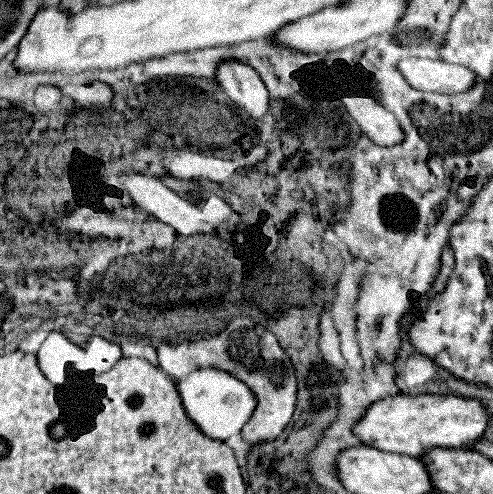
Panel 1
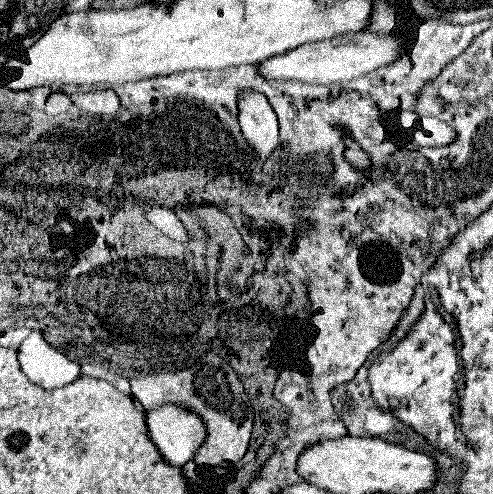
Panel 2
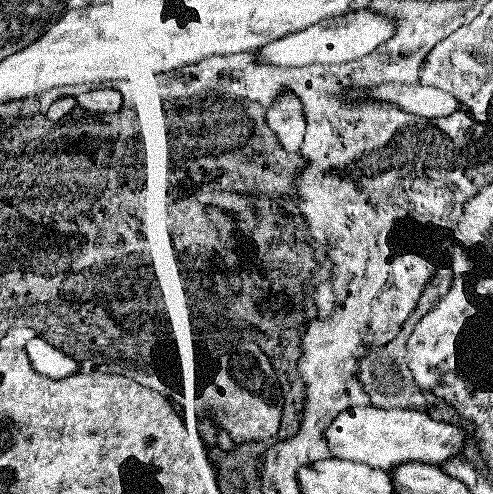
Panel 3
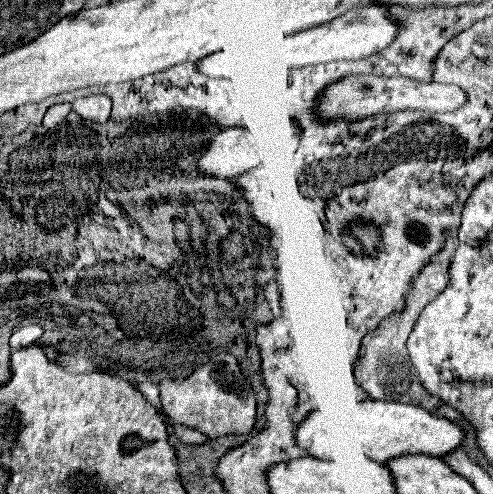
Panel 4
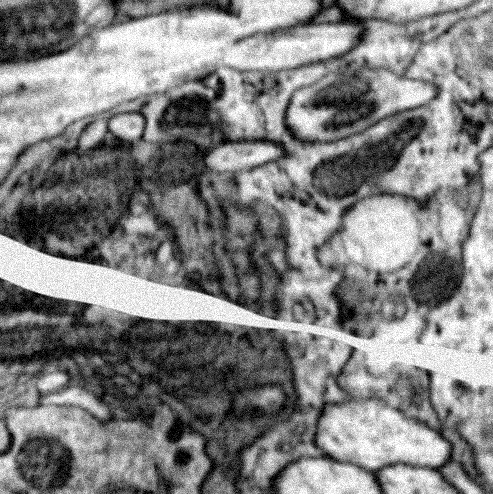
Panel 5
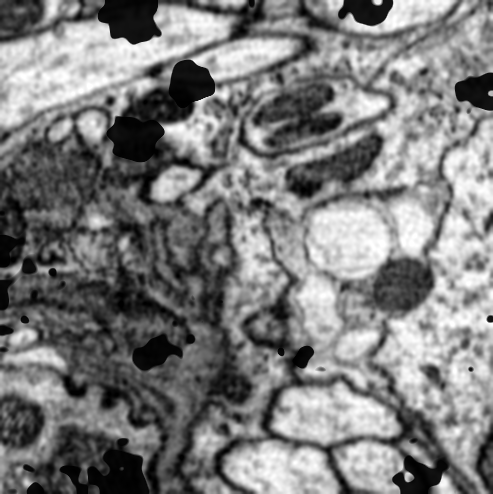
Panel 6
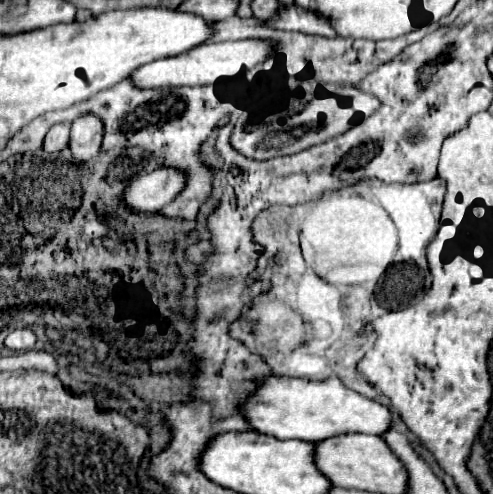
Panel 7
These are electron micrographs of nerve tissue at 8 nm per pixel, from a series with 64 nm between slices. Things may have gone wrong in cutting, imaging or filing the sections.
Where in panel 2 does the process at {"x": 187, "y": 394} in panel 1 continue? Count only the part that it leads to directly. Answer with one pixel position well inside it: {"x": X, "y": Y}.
{"x": 179, "y": 433}

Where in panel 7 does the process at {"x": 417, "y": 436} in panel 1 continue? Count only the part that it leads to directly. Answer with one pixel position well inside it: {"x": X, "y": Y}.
{"x": 289, "y": 408}

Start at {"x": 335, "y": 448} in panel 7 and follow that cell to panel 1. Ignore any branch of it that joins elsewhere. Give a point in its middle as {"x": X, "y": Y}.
{"x": 466, "y": 475}

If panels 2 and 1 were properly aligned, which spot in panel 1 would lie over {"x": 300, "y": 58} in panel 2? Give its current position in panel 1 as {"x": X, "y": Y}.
{"x": 284, "y": 33}

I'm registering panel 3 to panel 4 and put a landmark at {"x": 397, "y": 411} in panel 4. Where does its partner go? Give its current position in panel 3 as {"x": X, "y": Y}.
{"x": 388, "y": 413}

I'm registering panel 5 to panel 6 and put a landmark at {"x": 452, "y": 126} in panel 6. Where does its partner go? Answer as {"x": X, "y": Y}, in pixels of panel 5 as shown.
{"x": 483, "y": 111}

